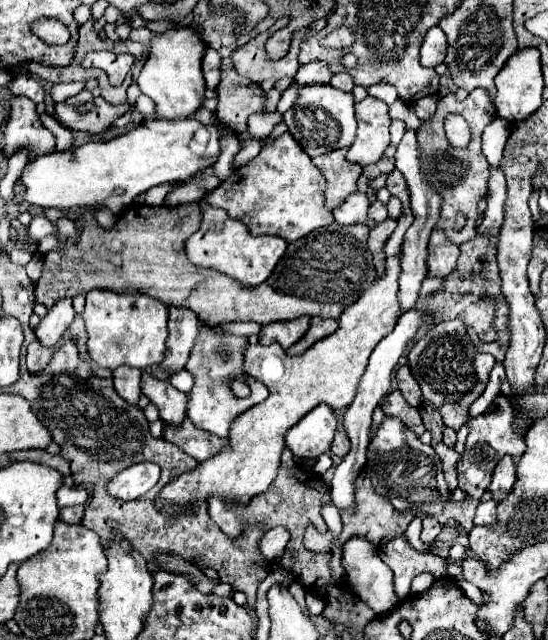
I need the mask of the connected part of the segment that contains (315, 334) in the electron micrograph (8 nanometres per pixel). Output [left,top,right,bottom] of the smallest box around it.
[287,317,339,355]

